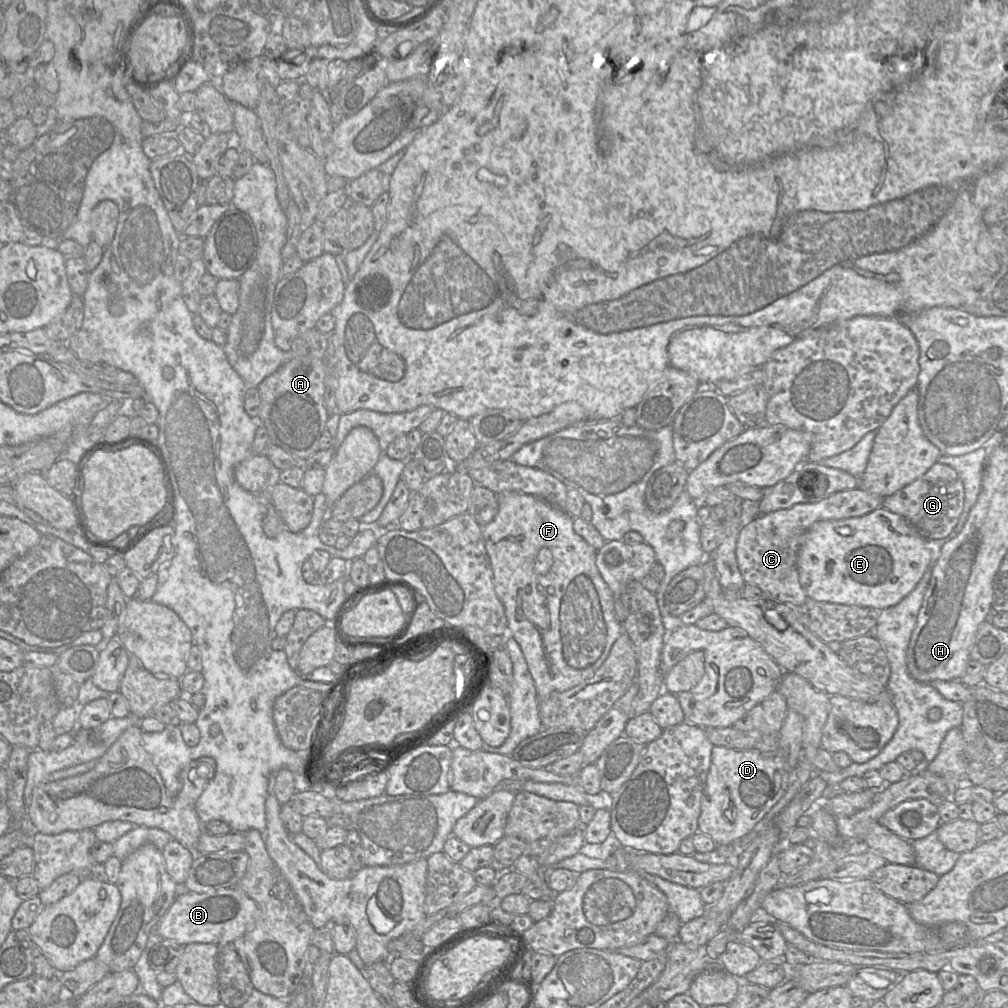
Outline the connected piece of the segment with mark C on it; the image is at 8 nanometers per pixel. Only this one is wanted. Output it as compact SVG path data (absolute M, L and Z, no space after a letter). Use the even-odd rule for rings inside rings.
M859 486L835 492L816 503L799 503L788 509L759 515L742 527L737 539L736 558L745 583L760 588L765 599L770 601L802 605L808 596L799 581L797 558L805 533L818 521L860 517L882 506L882 502L882 497Z

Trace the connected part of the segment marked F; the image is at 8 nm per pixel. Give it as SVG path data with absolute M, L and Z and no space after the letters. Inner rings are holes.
M504 492L497 495L499 505L498 512L494 519L482 528L482 533L493 570L495 592L505 608L508 627L512 632L513 638L517 641L522 650L529 672L534 680L539 709L540 700L545 700L552 692L567 691L585 680L592 678L607 659L615 641L624 631L622 623L619 622L615 613L615 595L602 578L596 566L597 550L590 546L574 531L574 518L566 511L553 507L543 499L532 495L518 492Z

